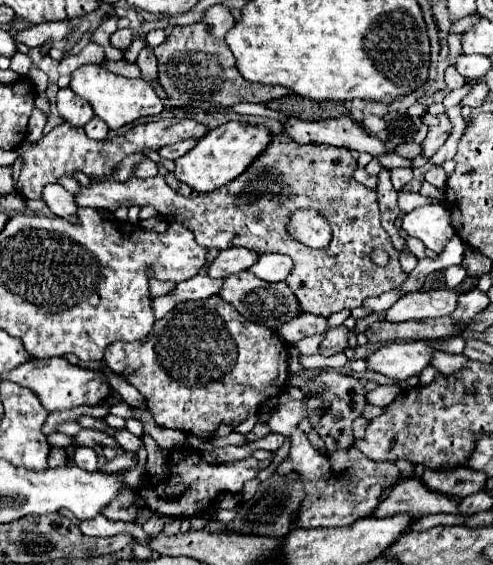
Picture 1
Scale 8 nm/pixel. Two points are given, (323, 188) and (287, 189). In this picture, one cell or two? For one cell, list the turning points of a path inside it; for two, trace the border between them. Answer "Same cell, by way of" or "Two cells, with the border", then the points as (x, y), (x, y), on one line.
Same cell, by way of (311, 194), (297, 188)

